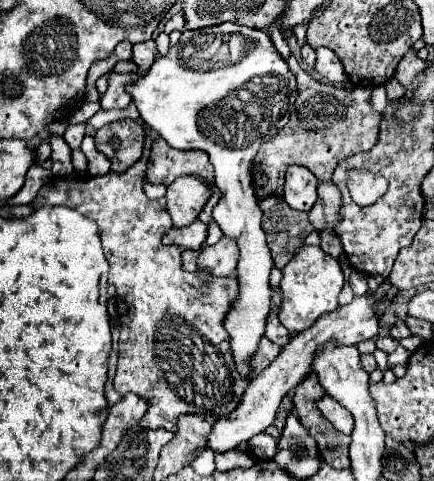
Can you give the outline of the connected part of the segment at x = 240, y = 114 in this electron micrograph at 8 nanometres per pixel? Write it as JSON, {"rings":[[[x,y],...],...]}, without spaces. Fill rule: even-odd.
{"rings":[[[221,23],[197,31],[183,31],[181,41],[177,45],[171,45],[165,57],[157,57],[153,65],[145,71],[145,75],[127,85],[125,91],[137,105],[141,121],[147,125],[147,129],[159,133],[175,149],[201,149],[211,157],[209,161],[215,169],[215,185],[223,193],[221,201],[213,209],[213,219],[221,227],[223,235],[235,239],[239,247],[239,259],[235,267],[239,293],[231,303],[231,309],[227,311],[223,327],[227,329],[231,355],[235,357],[235,367],[239,375],[249,377],[249,361],[259,347],[259,339],[265,333],[267,317],[271,311],[269,273],[273,269],[271,251],[265,241],[265,231],[261,229],[261,209],[251,183],[251,163],[257,155],[259,145],[263,141],[269,141],[269,137],[277,135],[277,131],[289,121],[289,113],[293,111],[293,103],[297,99],[295,77],[263,31],[237,23]]]}

